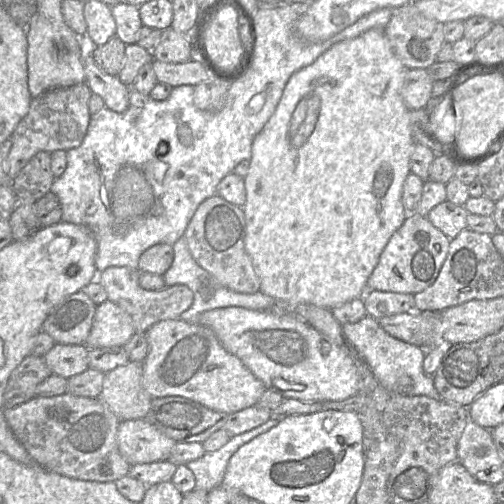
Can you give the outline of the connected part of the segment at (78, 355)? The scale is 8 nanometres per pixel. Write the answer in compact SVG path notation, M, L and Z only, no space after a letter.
M56 343L43 357L52 374L68 379L89 368L88 353L84 344Z

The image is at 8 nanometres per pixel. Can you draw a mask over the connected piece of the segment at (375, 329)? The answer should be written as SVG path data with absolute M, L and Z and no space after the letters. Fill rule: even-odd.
M366 315L356 323L342 325L342 332L346 342L352 347L358 358L374 374L379 384L391 393L410 394L414 396L427 396L435 400L443 400L437 392L433 376L427 375L423 370L423 360L427 349L409 344L392 337L379 324L379 322ZM407 375L413 380L409 391L399 391L398 379Z

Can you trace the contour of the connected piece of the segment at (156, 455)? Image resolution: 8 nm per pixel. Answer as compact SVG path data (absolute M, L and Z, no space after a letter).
M145 419L121 421L117 433L118 449L131 465L168 460L176 441Z

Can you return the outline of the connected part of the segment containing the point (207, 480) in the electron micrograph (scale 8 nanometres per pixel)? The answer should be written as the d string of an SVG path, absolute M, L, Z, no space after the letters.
M272 416L264 424L247 432L232 436L220 449L206 452L200 458L186 464L196 479L195 489L211 491L220 486L224 479L225 471L231 456L245 443L256 436L267 432L279 422L277 416Z

